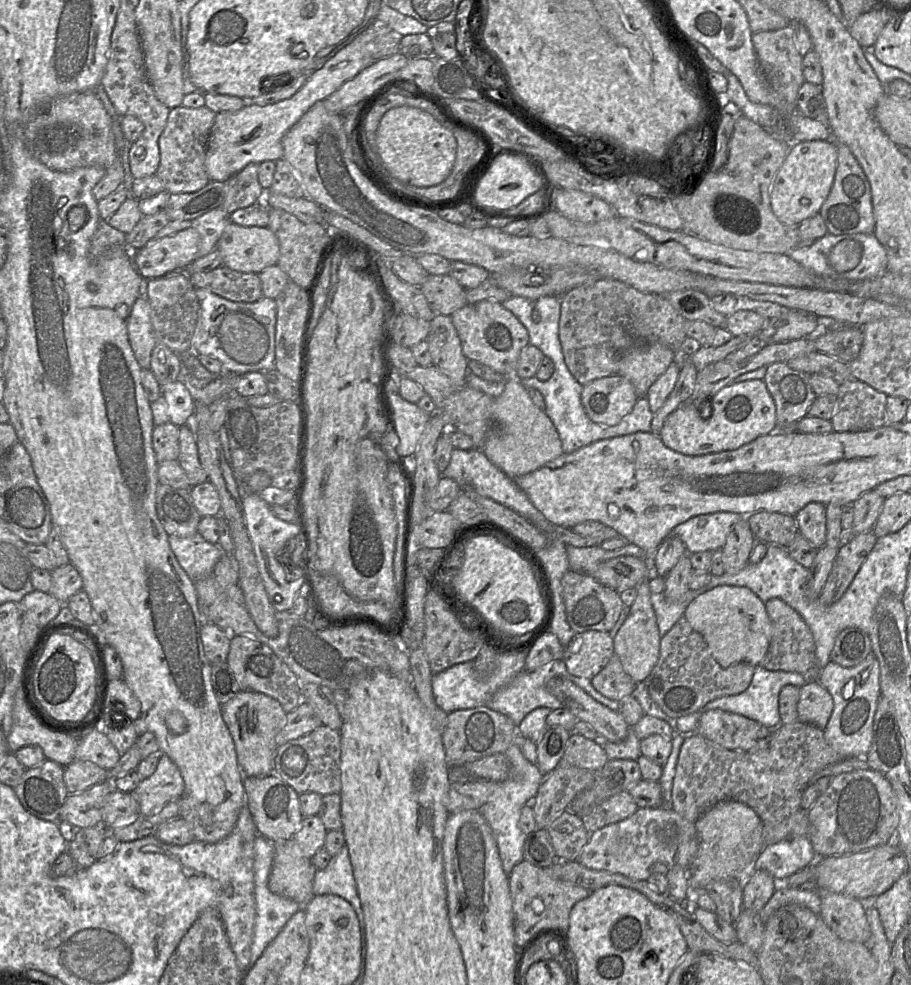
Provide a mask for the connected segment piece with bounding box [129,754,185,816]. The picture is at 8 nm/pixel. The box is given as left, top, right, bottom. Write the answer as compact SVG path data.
M163 754L154 774L142 780L137 788L129 793L139 804L139 815L146 816L171 800L179 800L184 790L185 783L179 768Z

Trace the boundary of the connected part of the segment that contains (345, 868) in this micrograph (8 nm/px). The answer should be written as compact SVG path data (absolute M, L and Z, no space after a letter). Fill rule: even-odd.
M348 847L333 856L326 868L317 870L313 883L314 895L334 894L347 900L355 909L361 933L361 958L366 957L367 942L364 914L357 891Z

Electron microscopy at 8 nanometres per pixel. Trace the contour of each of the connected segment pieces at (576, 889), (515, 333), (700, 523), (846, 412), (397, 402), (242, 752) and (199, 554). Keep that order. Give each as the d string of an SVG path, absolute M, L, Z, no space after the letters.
M522 860L514 866L509 876L509 886L516 948L543 927L554 926L568 930L573 906L591 893L586 888L556 879L552 876L550 869L537 867L527 860Z
M485 300L467 304L450 317L468 361L482 363L504 376L513 375L520 352L529 345L529 336L526 328L512 312L497 301Z
M733 512L701 514L677 525L671 534L683 542L689 554L713 552L723 548L731 527L742 518Z
M857 379L839 385L831 419L835 432L876 429L886 424L887 395Z
M398 378L387 379L385 392L391 420L390 430L394 430L399 438L396 447L399 459L413 457L431 415L421 410L416 403L410 403L400 396Z
M240 690L231 700L221 705L223 720L233 738L239 767L244 776L267 776L273 773L274 759L277 754L276 735L286 721L286 714L281 704L274 698L256 691Z
M201 534L168 537L169 545L180 566L192 581L214 575L214 567L225 554L218 544L206 541Z

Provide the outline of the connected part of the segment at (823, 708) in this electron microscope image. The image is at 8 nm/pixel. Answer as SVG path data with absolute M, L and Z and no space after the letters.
M808 681L800 687L798 720L824 729L834 707L828 690L819 681Z

